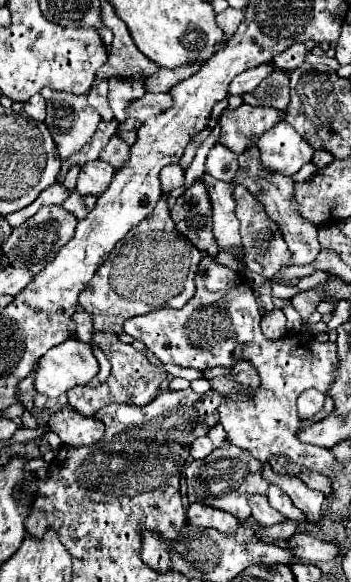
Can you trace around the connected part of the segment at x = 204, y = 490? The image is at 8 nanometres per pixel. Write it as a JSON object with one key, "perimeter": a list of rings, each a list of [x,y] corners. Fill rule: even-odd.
{"perimeter":[[[223,444],[221,448],[215,448],[203,460],[193,460],[185,470],[185,478],[187,478],[187,498],[191,504],[201,502],[211,508],[225,510],[243,524],[251,520],[249,496],[255,494],[265,496],[269,488],[269,484],[261,478],[261,462],[233,444]]]}

